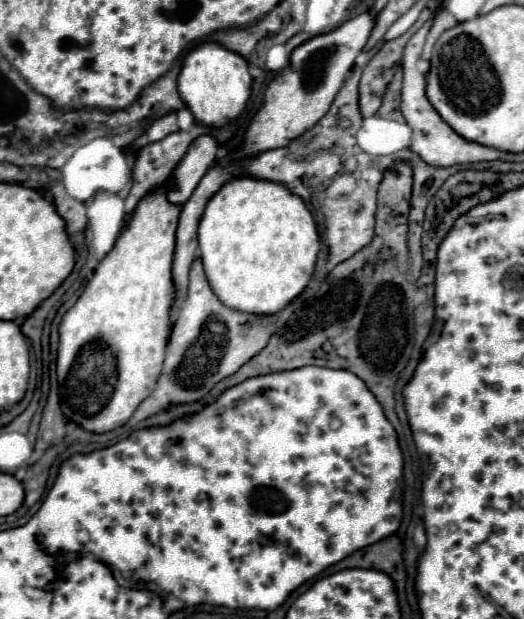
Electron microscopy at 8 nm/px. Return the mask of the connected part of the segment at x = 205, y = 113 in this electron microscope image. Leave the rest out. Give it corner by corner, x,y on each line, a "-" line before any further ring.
216,41
200,43
198,47
194,47
184,57
178,75
178,91
182,101
192,111
196,121
208,127
222,127
234,121
242,113
250,97
250,87
252,87
252,77
248,73
246,59

